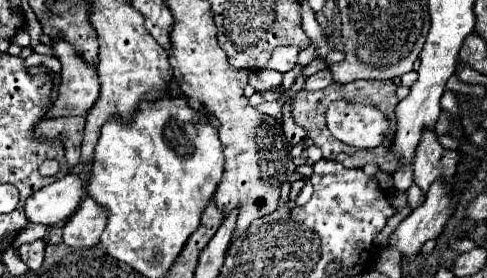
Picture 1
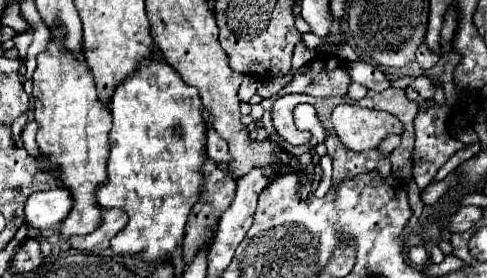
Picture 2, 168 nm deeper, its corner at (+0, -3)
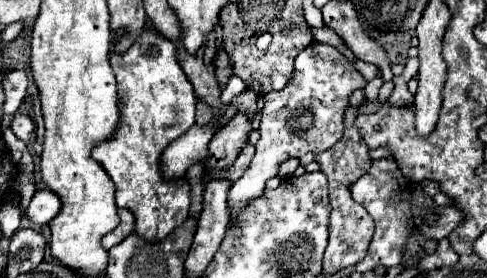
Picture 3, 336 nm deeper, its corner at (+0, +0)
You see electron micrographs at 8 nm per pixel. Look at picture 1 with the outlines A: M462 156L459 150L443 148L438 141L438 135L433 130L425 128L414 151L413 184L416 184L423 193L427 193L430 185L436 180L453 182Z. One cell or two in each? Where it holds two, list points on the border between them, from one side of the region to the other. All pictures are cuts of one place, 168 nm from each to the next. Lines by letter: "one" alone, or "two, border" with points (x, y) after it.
A: one

